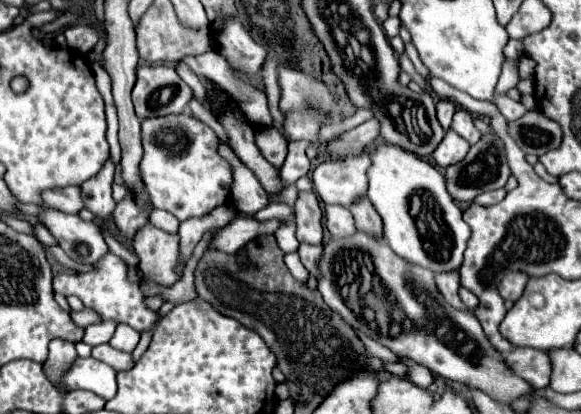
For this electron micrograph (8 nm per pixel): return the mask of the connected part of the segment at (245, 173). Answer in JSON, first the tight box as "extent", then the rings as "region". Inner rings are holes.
{"extent":[219,144,269,216],"region":[[[219,144],[221,156],[233,164],[233,188],[231,188],[231,198],[235,202],[235,208],[245,214],[245,216],[255,216],[261,208],[269,204],[269,196],[265,196],[265,190],[261,184],[257,184],[253,172],[233,154],[231,148],[225,144]]]}

